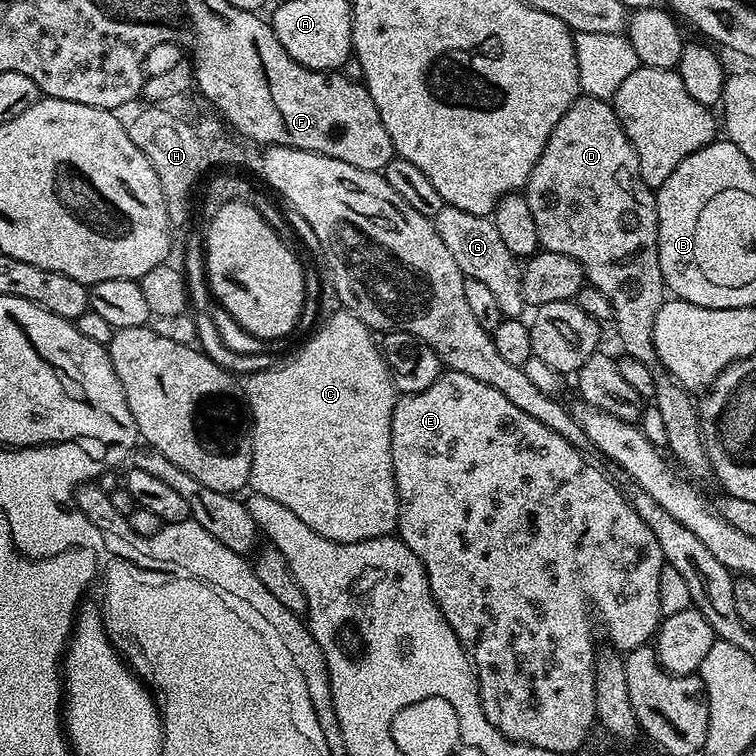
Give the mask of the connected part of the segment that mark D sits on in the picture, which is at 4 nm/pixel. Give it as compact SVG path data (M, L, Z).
M581 95L562 114L558 126L550 134L538 162L528 175L526 199L530 214L534 214L534 226L538 226L540 248L546 252L557 252L574 258L582 266L585 281L591 287L602 290L610 298L612 320L616 332L624 343L623 355L638 358L642 366L652 371L656 395L654 405L662 414L666 426L666 448L671 459L681 464L693 481L713 479L710 460L704 449L704 439L700 429L698 406L691 400L689 389L683 388L673 376L660 365L654 350L654 318L666 299L666 289L662 270L658 262L658 214L656 213L656 193L642 182L638 170L638 154L626 138L616 117L616 109L606 100L596 96Z

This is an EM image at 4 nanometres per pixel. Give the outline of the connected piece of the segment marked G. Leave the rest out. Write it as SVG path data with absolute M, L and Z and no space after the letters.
M446 206L434 217L434 223L438 238L442 238L442 242L446 242L446 250L454 254L454 262L458 262L458 270L462 270L464 277L483 282L493 292L494 299L498 301L498 310L502 310L505 318L523 317L526 305L520 282L522 268L517 257L512 256L510 250L506 250L491 219Z

